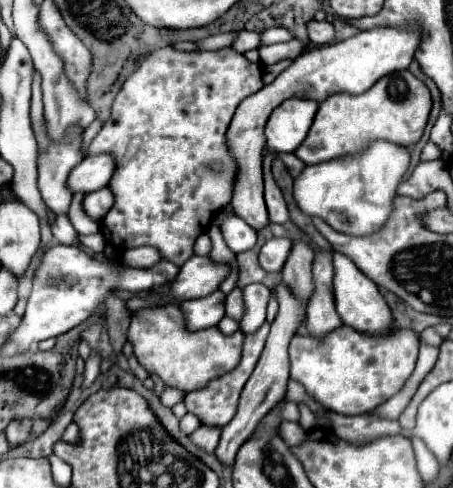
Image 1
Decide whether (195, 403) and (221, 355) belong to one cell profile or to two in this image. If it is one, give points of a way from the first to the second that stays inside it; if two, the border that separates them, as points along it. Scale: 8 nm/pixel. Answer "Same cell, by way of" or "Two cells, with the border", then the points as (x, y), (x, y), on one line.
Two cells, with the border (187, 393), (201, 389), (212, 379), (235, 369), (235, 366), (237, 366), (241, 359), (245, 334)

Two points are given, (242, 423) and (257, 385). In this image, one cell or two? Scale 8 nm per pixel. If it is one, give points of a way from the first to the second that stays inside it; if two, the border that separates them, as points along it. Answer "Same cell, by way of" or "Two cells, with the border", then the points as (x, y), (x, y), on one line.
Same cell, by way of (253, 404)

